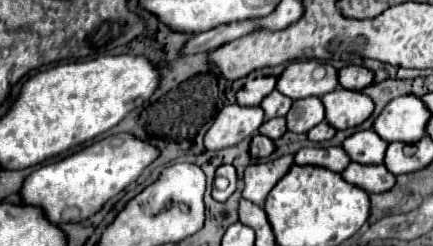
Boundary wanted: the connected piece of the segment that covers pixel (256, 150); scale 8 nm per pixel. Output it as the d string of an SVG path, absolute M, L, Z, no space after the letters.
M255 135L251 139L251 157L261 159L261 157L269 157L275 151L275 143L271 139L267 139L265 135Z

